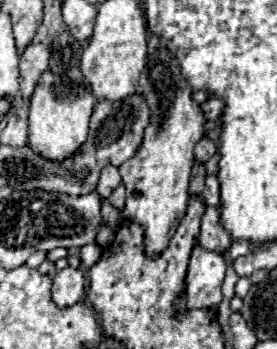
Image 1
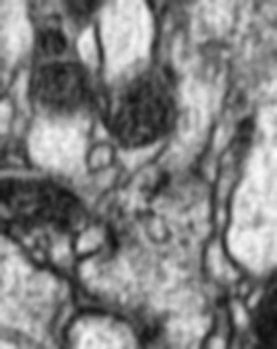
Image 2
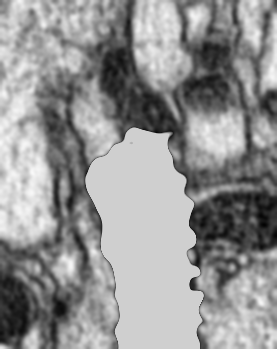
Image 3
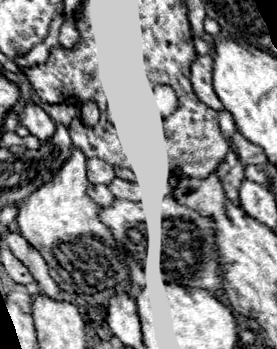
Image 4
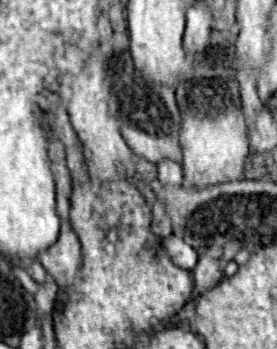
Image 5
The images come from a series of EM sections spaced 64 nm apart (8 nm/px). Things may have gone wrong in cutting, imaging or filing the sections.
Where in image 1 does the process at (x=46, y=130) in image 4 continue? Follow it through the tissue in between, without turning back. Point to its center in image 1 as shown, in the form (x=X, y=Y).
(x=67, y=288)

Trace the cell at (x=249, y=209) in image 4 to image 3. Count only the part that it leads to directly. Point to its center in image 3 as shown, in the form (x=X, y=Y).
(x=70, y=143)

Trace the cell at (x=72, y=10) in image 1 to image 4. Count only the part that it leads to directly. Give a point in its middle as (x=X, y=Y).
(x=122, y=318)

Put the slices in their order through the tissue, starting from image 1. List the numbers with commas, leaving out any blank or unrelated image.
1, 3, 5, 2, 4

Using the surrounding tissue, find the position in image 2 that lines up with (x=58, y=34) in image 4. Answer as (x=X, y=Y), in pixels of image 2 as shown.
(x=133, y=315)

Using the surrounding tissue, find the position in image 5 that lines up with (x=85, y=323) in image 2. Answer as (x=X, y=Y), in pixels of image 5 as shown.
(x=185, y=337)

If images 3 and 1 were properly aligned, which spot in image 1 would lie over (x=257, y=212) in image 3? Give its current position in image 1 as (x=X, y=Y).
(x=19, y=212)

